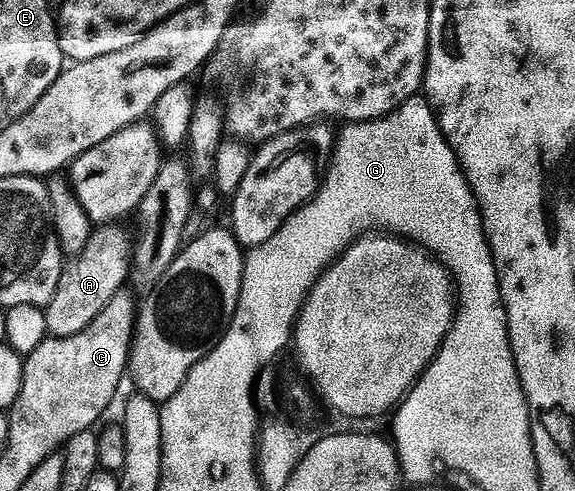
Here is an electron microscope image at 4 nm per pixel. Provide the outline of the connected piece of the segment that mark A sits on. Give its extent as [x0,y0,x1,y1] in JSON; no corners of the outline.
[45,225,132,339]

